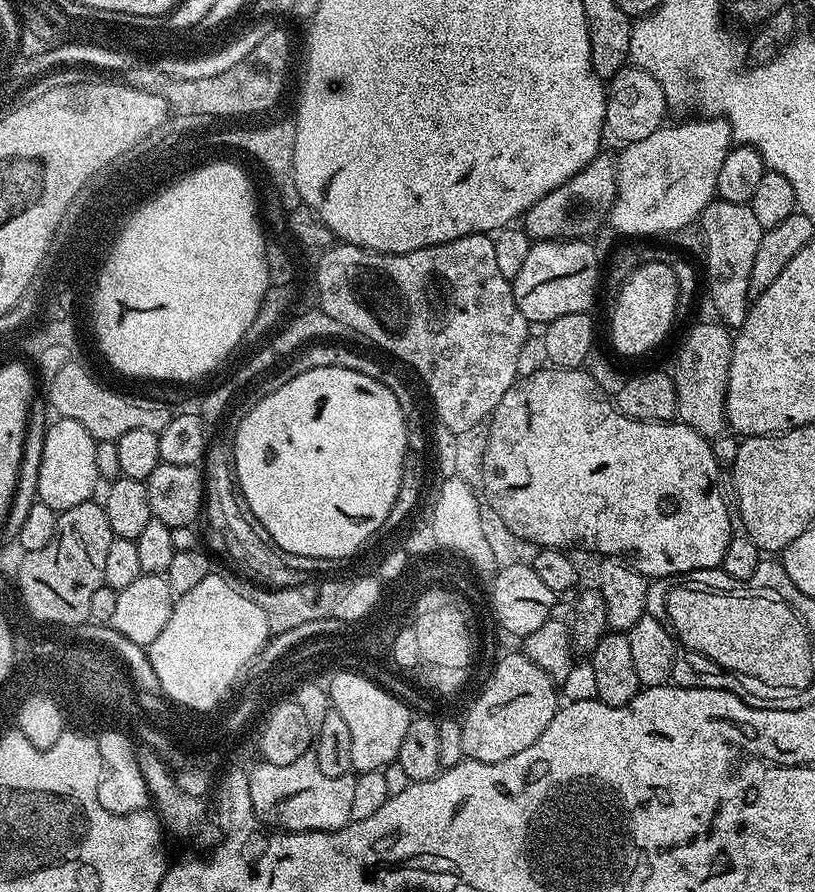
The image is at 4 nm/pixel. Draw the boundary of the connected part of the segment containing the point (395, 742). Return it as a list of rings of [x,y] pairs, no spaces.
[[[333,676],[326,684],[331,707],[346,721],[350,730],[351,753],[350,762],[352,772],[378,772],[387,764],[395,764],[398,758],[398,750],[402,750],[402,742],[406,738],[406,726],[410,726],[413,713],[392,692],[383,688],[383,683],[368,684],[361,676]]]

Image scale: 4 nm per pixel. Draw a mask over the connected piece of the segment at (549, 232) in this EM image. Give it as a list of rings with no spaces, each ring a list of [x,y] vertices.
[[[601,154],[594,157],[581,172],[574,174],[562,186],[550,190],[534,206],[530,206],[522,217],[522,227],[533,241],[537,240],[582,240],[605,227],[612,215],[616,201],[616,160]]]

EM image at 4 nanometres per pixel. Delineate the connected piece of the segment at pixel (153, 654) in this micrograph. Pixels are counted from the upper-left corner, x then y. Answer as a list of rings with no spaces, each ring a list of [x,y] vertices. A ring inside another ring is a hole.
[[[209,574],[206,578],[202,578],[202,582],[198,582],[198,586],[194,586],[194,590],[190,590],[190,594],[182,594],[172,605],[172,613],[170,614],[169,621],[166,626],[163,626],[162,632],[158,638],[146,648],[150,662],[154,666],[154,674],[157,676],[157,682],[164,685],[164,689],[172,692],[172,697],[176,700],[184,700],[189,706],[197,704],[198,706],[205,707],[206,702],[214,698],[214,694],[222,693],[223,688],[228,688],[228,680],[237,683],[238,677],[243,673],[244,669],[249,664],[253,663],[254,659],[264,650],[265,645],[269,643],[270,633],[267,626],[265,614],[247,598],[242,598],[237,595],[227,583],[223,582],[218,574]]]

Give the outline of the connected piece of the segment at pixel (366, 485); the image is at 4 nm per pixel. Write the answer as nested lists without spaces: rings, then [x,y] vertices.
[[[337,367],[306,370],[302,374],[298,374],[298,378],[290,378],[290,382],[286,382],[286,386],[278,386],[278,390],[274,390],[274,394],[265,394],[265,397],[242,417],[237,426],[234,441],[238,482],[254,518],[258,518],[258,522],[262,522],[262,526],[268,531],[270,538],[274,538],[274,542],[278,542],[278,546],[282,550],[290,550],[290,554],[298,554],[301,558],[311,558],[316,562],[320,558],[336,560],[359,553],[359,546],[362,542],[366,542],[386,522],[386,518],[398,498],[400,483],[406,471],[404,455],[409,455],[410,452],[408,427],[404,421],[404,411],[399,405],[398,398],[373,376],[367,376],[358,370]]]

